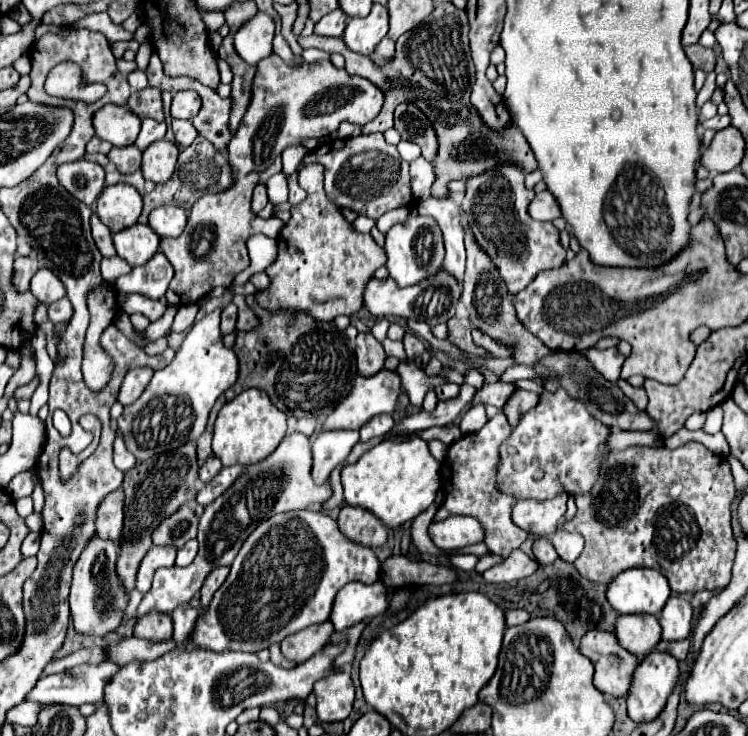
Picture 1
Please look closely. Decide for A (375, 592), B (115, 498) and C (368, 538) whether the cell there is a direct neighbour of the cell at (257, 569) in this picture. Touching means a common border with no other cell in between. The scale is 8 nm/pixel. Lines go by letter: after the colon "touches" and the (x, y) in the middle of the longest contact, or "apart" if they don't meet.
A: touches (344, 586)
B: apart
C: touches (352, 540)

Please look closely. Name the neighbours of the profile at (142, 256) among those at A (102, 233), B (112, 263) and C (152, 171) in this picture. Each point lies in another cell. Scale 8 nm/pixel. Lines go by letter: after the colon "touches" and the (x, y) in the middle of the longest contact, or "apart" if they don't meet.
A: touches (113, 244)
B: touches (125, 260)
C: apart

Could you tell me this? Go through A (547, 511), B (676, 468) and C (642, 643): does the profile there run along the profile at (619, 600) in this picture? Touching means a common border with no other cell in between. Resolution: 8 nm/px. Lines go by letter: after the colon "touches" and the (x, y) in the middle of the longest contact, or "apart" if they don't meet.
A: apart
B: touches (649, 568)
C: touches (638, 614)

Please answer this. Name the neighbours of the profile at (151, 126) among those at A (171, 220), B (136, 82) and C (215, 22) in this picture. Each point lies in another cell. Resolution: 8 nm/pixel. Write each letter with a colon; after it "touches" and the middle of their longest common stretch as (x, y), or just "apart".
A: apart
B: apart
C: apart

